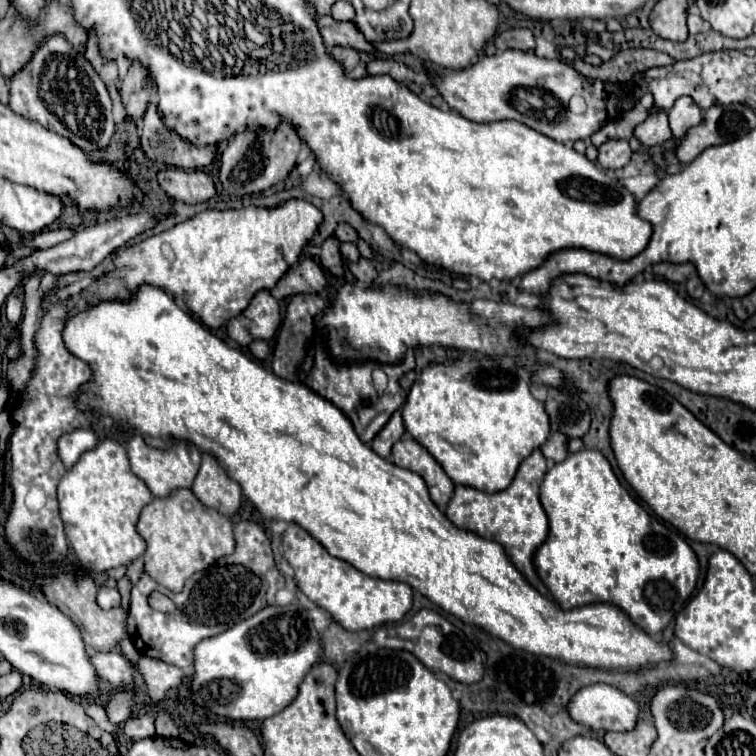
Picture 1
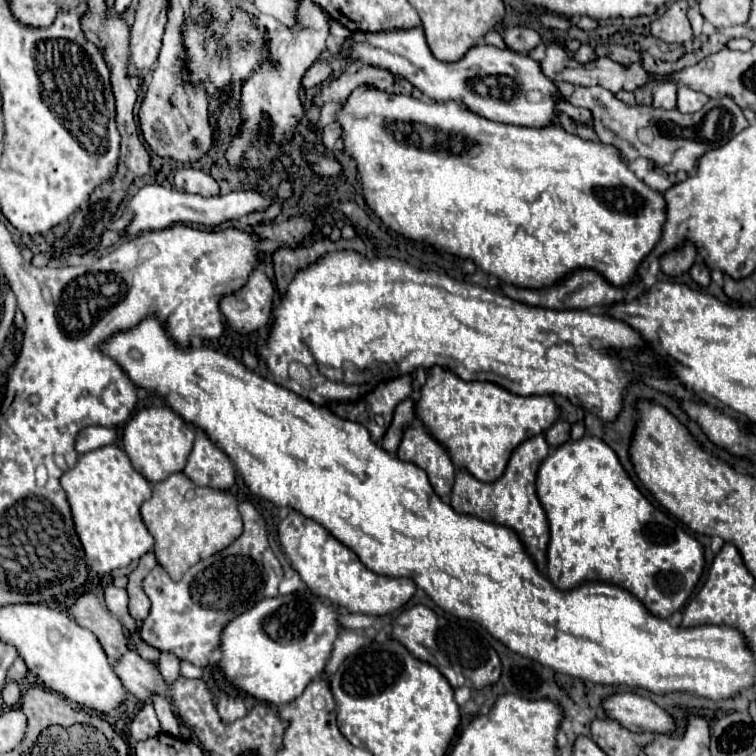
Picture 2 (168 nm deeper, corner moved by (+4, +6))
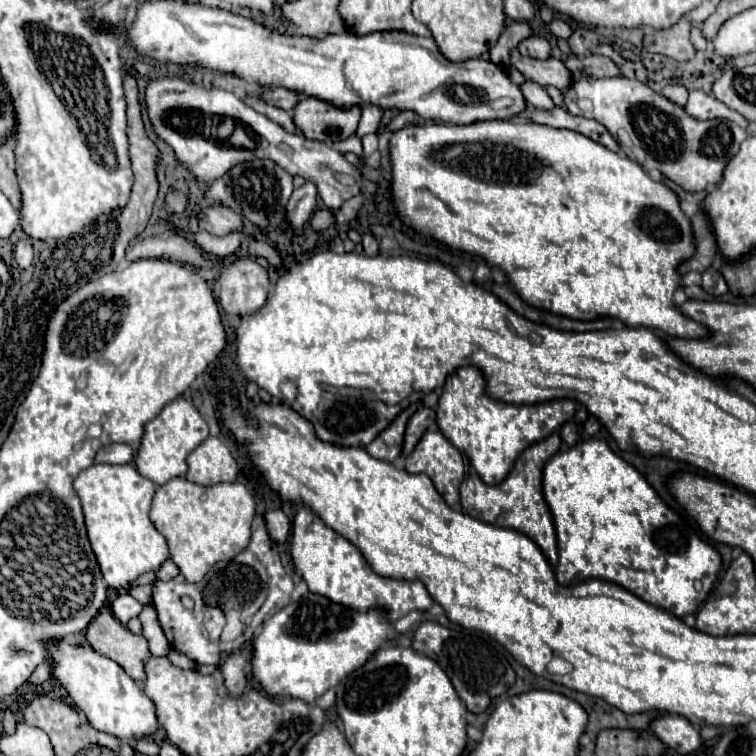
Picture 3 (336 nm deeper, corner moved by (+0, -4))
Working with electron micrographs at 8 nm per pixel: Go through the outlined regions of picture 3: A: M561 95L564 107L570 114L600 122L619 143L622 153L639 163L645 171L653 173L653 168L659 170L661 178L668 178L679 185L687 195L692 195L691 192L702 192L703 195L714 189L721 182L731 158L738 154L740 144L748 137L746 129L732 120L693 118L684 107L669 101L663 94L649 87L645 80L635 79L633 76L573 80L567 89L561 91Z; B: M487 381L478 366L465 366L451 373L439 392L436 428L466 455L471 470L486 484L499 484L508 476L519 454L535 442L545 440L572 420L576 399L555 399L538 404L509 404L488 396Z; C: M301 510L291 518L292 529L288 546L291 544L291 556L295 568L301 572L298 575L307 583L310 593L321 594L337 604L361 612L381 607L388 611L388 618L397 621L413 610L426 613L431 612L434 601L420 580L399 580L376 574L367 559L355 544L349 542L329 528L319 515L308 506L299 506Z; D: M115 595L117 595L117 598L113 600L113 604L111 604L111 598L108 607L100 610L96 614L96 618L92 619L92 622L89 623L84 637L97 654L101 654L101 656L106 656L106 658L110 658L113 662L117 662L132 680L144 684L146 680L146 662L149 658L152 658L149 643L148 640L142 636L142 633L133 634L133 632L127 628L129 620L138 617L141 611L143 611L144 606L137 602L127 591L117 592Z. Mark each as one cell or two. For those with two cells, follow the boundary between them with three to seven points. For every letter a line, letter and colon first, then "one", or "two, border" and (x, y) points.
A: one
B: one
C: one
D: two, border (108, 607), (117, 619), (126, 625)

